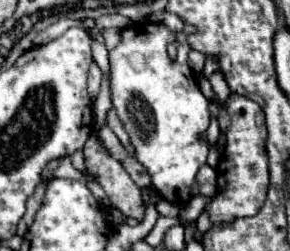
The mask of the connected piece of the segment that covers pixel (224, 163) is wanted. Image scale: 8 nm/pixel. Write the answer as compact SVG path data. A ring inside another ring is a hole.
M230 93L226 99L226 111L230 115L228 143L224 155L218 163L218 191L208 203L208 215L212 223L230 223L238 217L256 215L266 201L270 175L268 175L268 155L266 155L266 121L264 111L252 99L246 99L238 93Z

